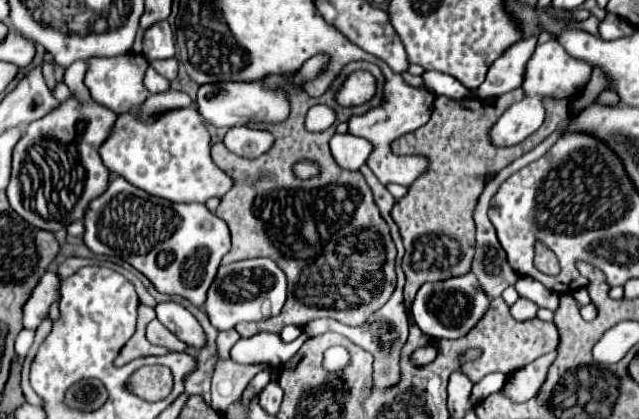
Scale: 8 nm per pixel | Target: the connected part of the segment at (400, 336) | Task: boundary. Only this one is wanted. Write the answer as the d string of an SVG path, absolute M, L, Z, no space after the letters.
M398 256L396 260L396 272L398 272L398 286L392 294L392 298L380 308L376 310L376 314L372 314L372 318L368 318L368 322L364 322L358 328L350 328L344 326L336 320L330 318L320 318L320 320L312 320L304 326L304 332L308 336L320 336L324 332L338 332L342 336L348 336L354 344L360 344L366 352L370 352L374 356L374 388L376 390L388 390L392 386L396 386L400 382L400 352L402 346L408 338L408 324L406 324L406 308L404 308L404 298L402 298L402 288L404 288L404 272L402 272L402 256Z

